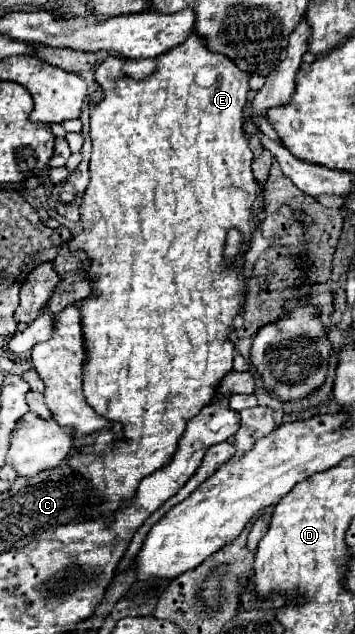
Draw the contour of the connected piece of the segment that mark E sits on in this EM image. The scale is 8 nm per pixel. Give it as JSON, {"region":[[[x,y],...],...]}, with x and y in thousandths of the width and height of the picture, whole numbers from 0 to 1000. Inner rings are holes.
{"region":[[[538,54],[527,66],[510,73],[465,82],[459,88],[442,91],[448,107],[431,120],[380,129],[369,123],[346,123],[341,107],[346,107],[341,91],[307,88],[268,107],[268,123],[285,132],[285,142],[296,155],[279,164],[256,164],[256,224],[262,224],[262,243],[251,256],[251,271],[256,271],[256,287],[239,300],[234,322],[228,322],[228,356],[234,363],[206,372],[194,382],[194,391],[211,394],[239,394],[245,407],[256,410],[245,432],[262,442],[262,461],[234,473],[228,483],[228,514],[234,514],[234,539],[239,539],[239,577],[234,577],[234,615],[239,615],[239,631],[268,644],[273,653],[296,656],[313,669],[341,669],[346,685],[324,688],[313,675],[262,681],[262,688],[245,688],[239,694],[223,697],[223,716],[200,719],[194,738],[239,754],[262,773],[268,785],[256,789],[262,801],[239,808],[239,817],[290,817],[296,814],[296,830],[318,823],[318,811],[358,798],[358,792],[380,782],[386,763],[420,751],[431,741],[459,738],[459,732],[476,732],[476,722],[487,722],[487,713],[499,710],[499,697],[521,681],[527,666],[566,650],[572,640],[583,640],[600,625],[611,621],[611,606],[628,599],[645,584],[656,584],[656,565],[662,565],[662,546],[645,539],[645,524],[656,517],[656,502],[685,489],[690,479],[690,401],[707,391],[707,372],[718,366],[718,334],[713,334],[713,319],[724,312],[724,297],[730,290],[713,281],[707,271],[707,256],[713,256],[713,240],[701,237],[696,215],[685,211],[685,170],[696,164],[696,148],[701,148],[701,117],[673,110],[645,91],[628,85],[600,85],[577,76],[577,63],[566,63],[555,54]],[[645,360],[668,360],[679,372],[690,372],[690,397],[679,397],[679,410],[668,416],[634,416],[634,372]]]}

